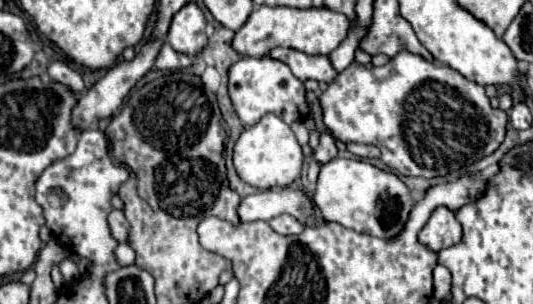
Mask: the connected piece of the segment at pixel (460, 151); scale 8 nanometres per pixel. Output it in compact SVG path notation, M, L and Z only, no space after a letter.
M405 50L381 68L365 68L353 62L329 84L319 100L325 126L337 140L345 144L361 142L379 146L381 160L403 176L447 176L493 154L505 138L507 114L503 110L491 108L483 86L465 80L449 66L427 62L421 56Z

